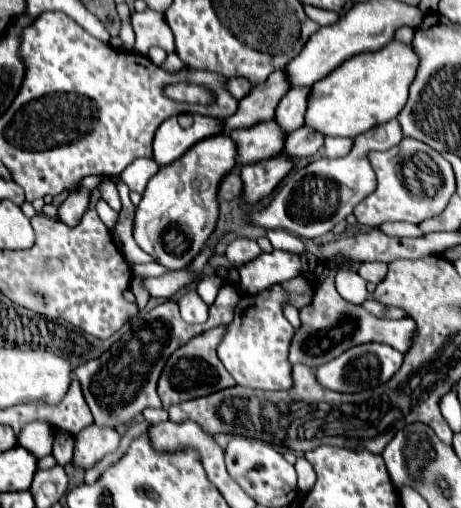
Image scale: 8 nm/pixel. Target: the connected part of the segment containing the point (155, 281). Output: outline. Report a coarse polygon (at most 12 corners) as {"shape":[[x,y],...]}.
{"shape":[[186,270],[146,278],[150,296],[170,298],[194,274]]}

